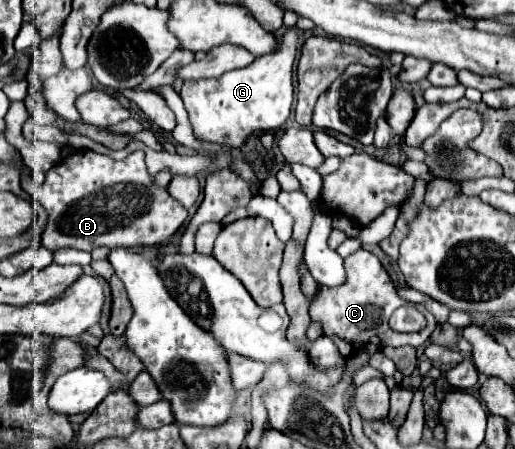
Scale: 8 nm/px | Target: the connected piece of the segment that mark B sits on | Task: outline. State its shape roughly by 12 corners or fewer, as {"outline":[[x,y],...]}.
{"outline":[[77,151],[35,197],[43,247],[141,247],[187,209],[145,151]]}

